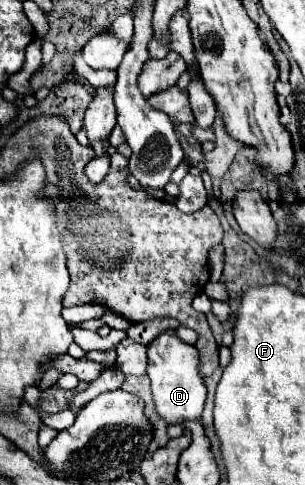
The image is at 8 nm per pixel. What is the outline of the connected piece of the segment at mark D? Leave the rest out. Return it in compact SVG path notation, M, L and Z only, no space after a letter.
M172 331L162 333L148 345L148 377L152 381L152 399L156 413L168 425L184 425L186 421L200 421L206 387L198 375L198 353L194 345L180 341Z

